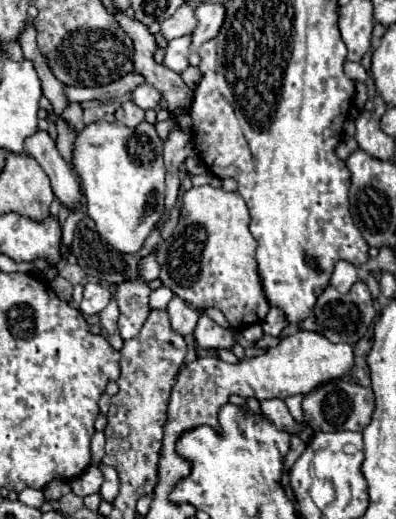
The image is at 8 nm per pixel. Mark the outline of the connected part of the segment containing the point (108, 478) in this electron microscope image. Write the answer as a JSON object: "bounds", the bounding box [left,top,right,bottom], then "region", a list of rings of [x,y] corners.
{"bounds":[99,464,119,502],"region":[[[99,464],[99,470],[103,472],[103,484],[101,484],[101,490],[99,490],[99,494],[103,496],[103,500],[107,500],[107,502],[113,502],[115,500],[115,496],[117,496],[117,490],[119,490],[119,478],[117,478],[117,472],[115,472],[115,468],[111,468],[111,466],[107,466],[107,464]]]}

